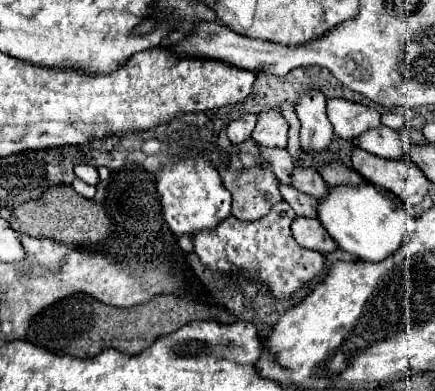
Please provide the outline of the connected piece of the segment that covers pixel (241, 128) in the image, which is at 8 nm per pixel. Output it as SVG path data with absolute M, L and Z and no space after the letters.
M246 114L234 122L228 124L228 138L232 144L242 144L246 138L250 138L250 132L254 130L256 124L256 116L254 114Z

